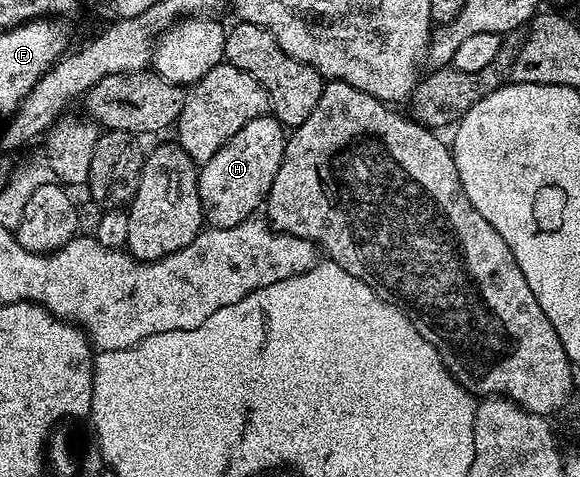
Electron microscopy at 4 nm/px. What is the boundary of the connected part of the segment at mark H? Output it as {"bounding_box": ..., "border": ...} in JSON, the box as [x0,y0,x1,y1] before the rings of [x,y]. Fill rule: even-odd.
{"bounding_box":[198,115,285,229],"border":[[[265,115],[252,119],[221,147],[206,164],[199,166],[198,195],[202,199],[204,220],[213,229],[233,229],[242,222],[249,220],[256,208],[263,206],[268,200],[268,192],[274,183],[274,175],[278,175],[278,167],[284,158],[285,126],[275,116]]]}

